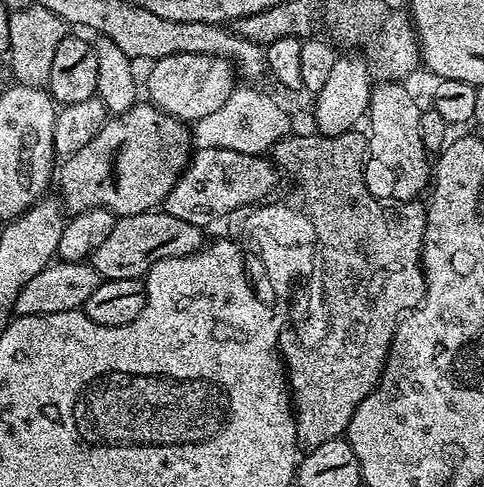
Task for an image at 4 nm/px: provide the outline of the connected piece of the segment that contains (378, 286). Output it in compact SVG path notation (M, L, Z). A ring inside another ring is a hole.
M353 129L342 133L341 135L322 135L319 133L311 133L312 135L295 135L295 133L289 133L282 139L276 140L275 147L270 152L270 158L273 163L281 172L284 171L289 175L289 180L292 183L297 183L304 187L304 191L307 192L307 199L312 206L312 214L315 219L314 225L318 225L320 240L323 241L324 256L326 256L328 262L331 264L326 269L326 277L330 281L326 291L330 291L330 301L332 301L332 311L338 311L338 331L334 327L328 325L328 333L326 331L312 331L312 339L310 339L310 345L314 345L312 349L296 349L294 351L294 357L298 361L294 361L296 365L290 365L286 368L286 374L288 377L288 386L290 388L290 394L292 396L292 406L296 412L296 441L301 448L311 449L322 445L326 441L331 439L341 438L347 432L350 425L350 417L354 417L354 409L358 409L358 405L362 405L362 401L366 401L366 397L376 388L376 383L380 379L381 373L384 372L384 366L388 360L388 350L392 344L392 338L396 332L396 324L412 311L415 307L420 305L420 302L424 299L424 267L420 264L420 250L422 249L422 241L424 236L420 234L420 231L404 231L404 235L392 235L392 227L388 227L388 219L392 219L392 215L386 213L386 206L381 200L376 199L366 189L364 184L364 161L368 158L368 140L365 132L360 129ZM306 359L314 359L314 361L320 361L318 365L304 365Z

